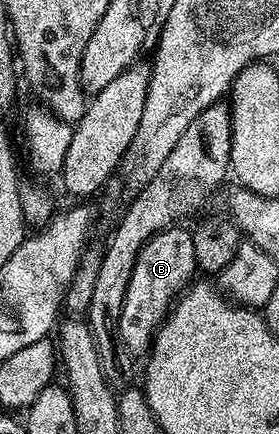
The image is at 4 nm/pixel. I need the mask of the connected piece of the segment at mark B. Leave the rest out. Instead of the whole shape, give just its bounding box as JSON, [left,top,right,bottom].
[118,227,197,354]

